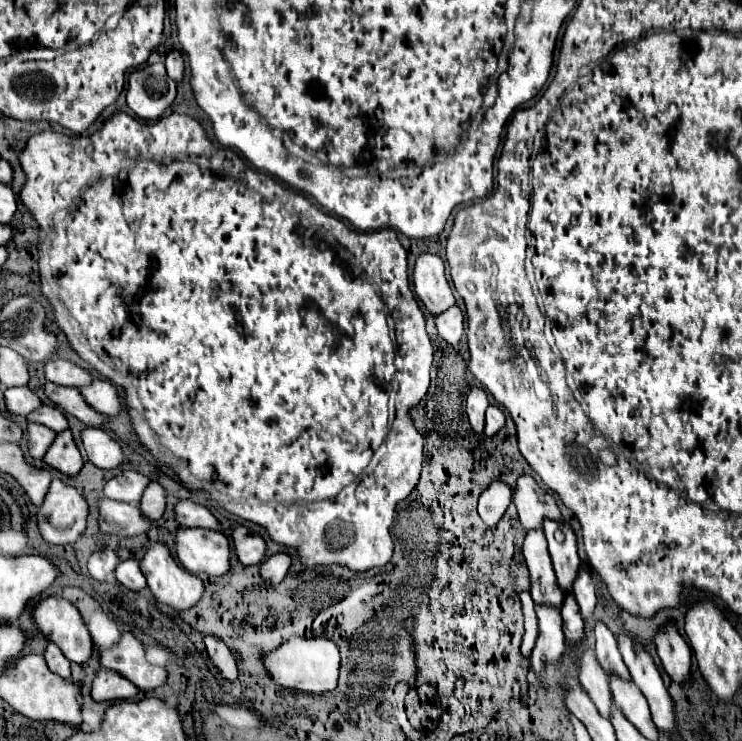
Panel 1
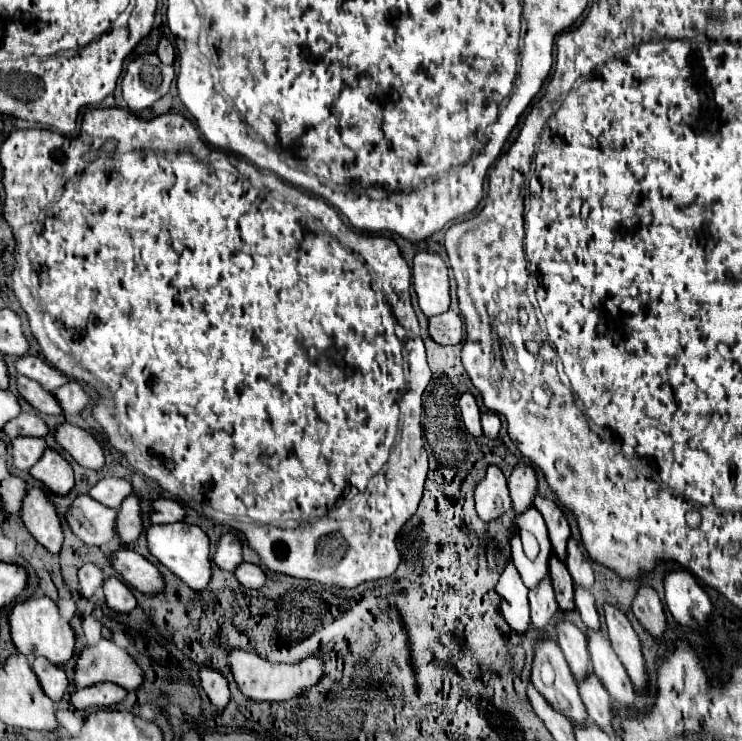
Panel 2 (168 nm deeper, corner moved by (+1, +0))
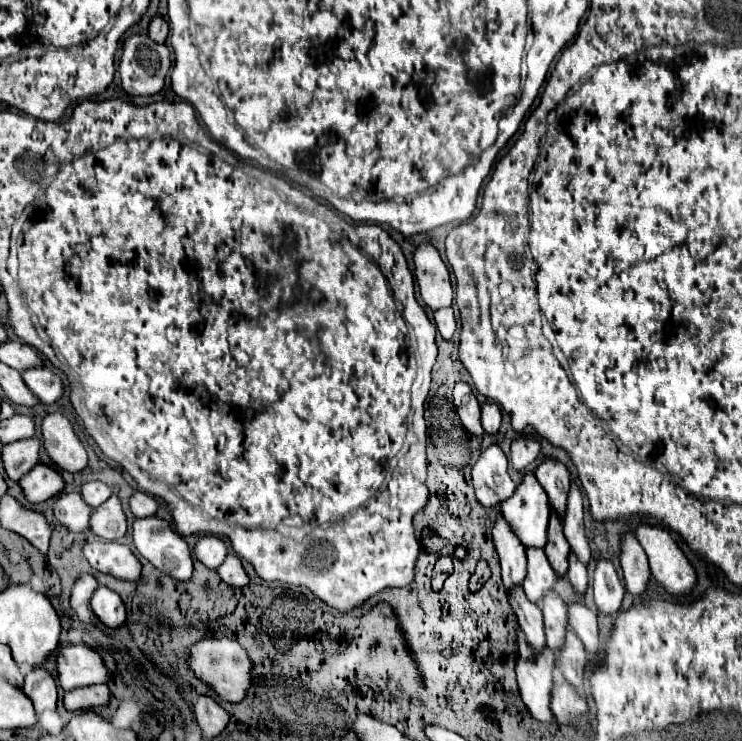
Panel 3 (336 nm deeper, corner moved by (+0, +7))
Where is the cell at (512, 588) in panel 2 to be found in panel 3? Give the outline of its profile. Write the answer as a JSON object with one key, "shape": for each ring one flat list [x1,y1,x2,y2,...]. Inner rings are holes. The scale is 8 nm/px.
{"shape":[[499,514,495,518,495,524,493,524,491,534,493,534,495,550,497,550,499,560,501,560,505,588,509,588,509,584,521,584,521,580,525,578,525,572,527,572,525,546,515,536,513,528,503,518,503,514]]}

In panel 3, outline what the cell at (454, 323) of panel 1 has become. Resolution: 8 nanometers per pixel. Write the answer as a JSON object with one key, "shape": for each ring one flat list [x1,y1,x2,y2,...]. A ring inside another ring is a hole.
{"shape":[[441,308,435,312,435,326,439,330,439,334,449,340,453,338,455,332,455,316,453,316,453,308]]}

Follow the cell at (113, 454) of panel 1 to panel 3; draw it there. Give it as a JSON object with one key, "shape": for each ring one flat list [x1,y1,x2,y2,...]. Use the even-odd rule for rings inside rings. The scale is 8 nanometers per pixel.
{"shape":[[55,412,43,418,41,438,43,448,57,470,75,474,87,466,87,452,63,414]]}

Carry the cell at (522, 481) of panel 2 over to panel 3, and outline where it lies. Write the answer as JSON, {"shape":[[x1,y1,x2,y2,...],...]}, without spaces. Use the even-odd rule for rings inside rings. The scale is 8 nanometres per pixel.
{"shape":[[519,436,511,442,511,462,513,468,523,472,527,466,531,466,537,460,537,454,541,450,541,444,535,436]]}

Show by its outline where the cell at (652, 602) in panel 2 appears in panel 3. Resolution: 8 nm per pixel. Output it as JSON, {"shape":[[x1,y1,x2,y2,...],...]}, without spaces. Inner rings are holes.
{"shape":[[633,532,621,536,621,568,625,574,625,586,631,594,643,594,651,576,645,550]]}

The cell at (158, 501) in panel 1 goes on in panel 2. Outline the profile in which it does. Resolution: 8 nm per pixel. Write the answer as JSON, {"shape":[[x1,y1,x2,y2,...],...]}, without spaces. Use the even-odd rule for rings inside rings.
{"shape":[[134,493,128,495,124,503,120,505,120,515,116,519,116,531,124,543,136,541,142,533,142,507,140,507,140,499]]}

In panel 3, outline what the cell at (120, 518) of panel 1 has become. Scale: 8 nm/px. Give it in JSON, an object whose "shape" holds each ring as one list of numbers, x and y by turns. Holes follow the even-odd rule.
{"shape":[[79,492,59,496,53,504,53,512,55,512,55,518,71,532,89,530,89,512,93,512,93,510,81,500]]}

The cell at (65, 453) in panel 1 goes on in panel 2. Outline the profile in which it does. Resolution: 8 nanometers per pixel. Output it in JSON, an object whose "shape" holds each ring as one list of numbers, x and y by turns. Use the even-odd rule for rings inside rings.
{"shape":[[46,449,42,459,30,469,30,475,38,479,48,491,58,495,66,495,74,487,72,465,56,449]]}

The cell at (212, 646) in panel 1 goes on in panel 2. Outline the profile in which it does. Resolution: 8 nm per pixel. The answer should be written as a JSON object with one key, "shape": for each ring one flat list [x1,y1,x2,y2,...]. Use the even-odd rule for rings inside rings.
{"shape":[[204,665,200,669,200,687,206,691,206,695,210,697,210,701,214,703,214,707,220,711,228,705,230,701,230,689,228,689,228,679,214,667]]}

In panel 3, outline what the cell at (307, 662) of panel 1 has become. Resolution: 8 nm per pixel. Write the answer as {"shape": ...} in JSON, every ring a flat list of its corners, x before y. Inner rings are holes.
{"shape":[[207,636,189,648,187,664,197,680,201,680,205,686,215,690,219,702,237,704,245,698,249,684,251,684,251,662,247,658,247,652,239,646,239,642,235,642,227,636,223,636,223,638]]}

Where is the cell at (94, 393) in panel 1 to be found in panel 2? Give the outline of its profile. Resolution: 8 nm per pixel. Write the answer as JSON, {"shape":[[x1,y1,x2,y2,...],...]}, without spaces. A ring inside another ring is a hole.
{"shape":[[72,381,54,391,56,399,60,399,60,407,64,415,80,415,84,407,90,405,90,395,80,387,80,383]]}

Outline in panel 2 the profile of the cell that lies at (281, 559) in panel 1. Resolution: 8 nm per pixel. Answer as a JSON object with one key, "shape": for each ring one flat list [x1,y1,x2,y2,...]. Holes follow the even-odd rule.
{"shape":[[240,563,240,567,234,571,234,575,246,589,260,589,268,579,264,569,258,565,252,565,252,563]]}

